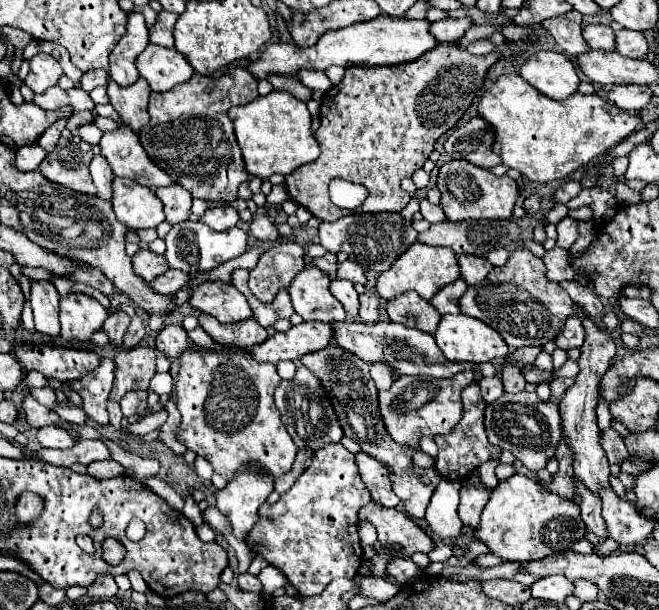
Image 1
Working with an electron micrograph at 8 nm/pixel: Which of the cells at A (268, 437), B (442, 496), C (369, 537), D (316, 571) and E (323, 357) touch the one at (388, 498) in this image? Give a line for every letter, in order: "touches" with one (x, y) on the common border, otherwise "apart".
A: apart
B: apart
C: apart
D: touches (361, 478)
E: touches (387, 473)

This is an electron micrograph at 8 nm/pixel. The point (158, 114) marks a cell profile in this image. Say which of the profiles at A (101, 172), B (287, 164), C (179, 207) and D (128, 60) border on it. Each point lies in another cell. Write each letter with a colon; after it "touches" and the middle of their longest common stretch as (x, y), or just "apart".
A: apart
B: touches (235, 135)
C: touches (184, 188)
D: apart

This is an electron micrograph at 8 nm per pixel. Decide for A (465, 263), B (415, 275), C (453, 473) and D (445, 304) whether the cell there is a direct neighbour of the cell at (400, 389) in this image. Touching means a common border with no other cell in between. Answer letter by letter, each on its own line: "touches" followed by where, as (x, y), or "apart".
A: apart
B: apart
C: touches (446, 432)
D: apart

